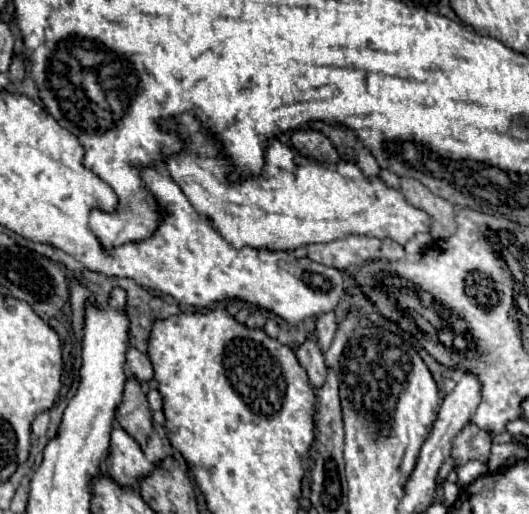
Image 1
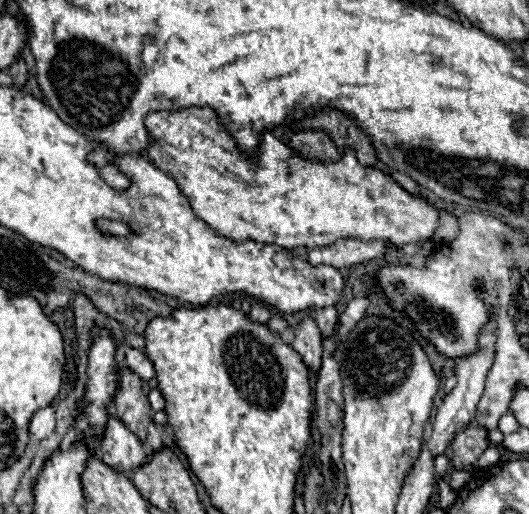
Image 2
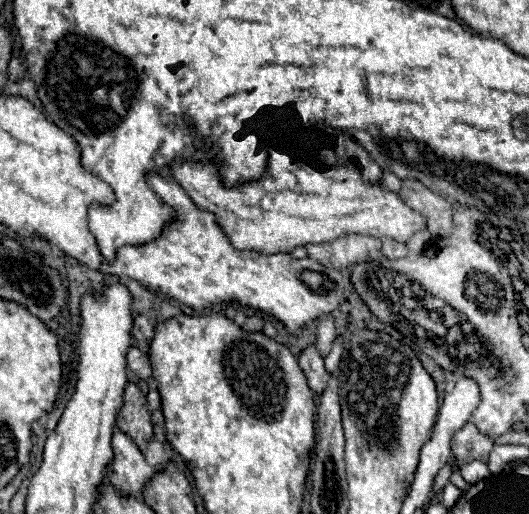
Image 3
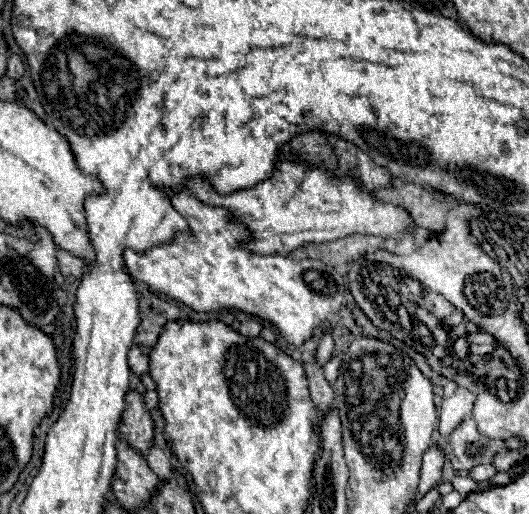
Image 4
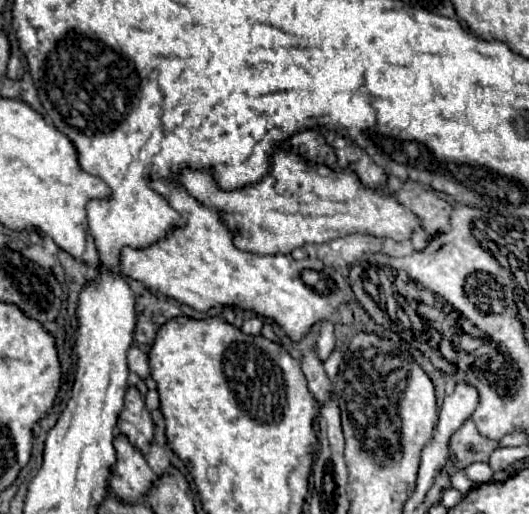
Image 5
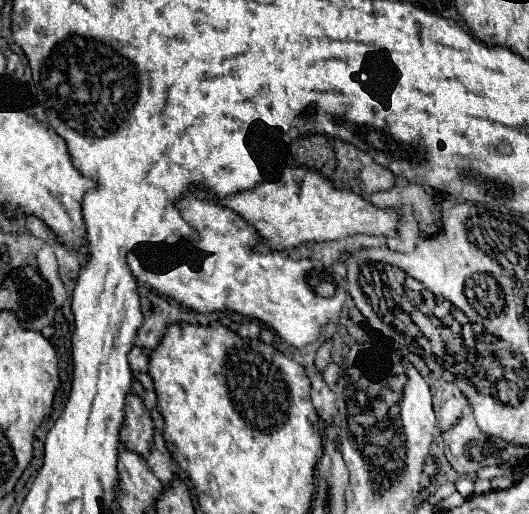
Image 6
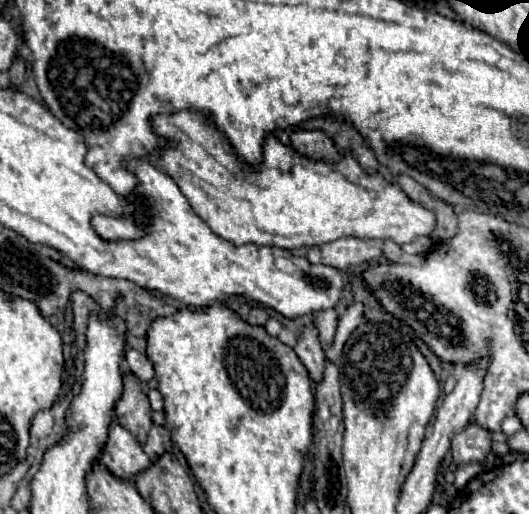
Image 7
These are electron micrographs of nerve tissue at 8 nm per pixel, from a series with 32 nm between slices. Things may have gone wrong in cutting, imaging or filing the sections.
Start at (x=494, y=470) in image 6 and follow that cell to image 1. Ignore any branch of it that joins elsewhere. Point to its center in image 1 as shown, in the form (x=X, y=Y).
(x=470, y=472)

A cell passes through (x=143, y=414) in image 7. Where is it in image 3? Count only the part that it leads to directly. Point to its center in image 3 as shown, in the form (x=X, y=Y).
(x=134, y=418)

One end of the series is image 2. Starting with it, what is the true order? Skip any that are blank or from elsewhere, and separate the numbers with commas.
2, 7, 1, 3, 5, 4, 6

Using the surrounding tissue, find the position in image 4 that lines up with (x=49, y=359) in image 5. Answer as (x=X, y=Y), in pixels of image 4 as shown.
(x=49, y=359)

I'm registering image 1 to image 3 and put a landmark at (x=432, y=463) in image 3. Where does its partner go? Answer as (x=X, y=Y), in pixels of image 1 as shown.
(x=432, y=463)

